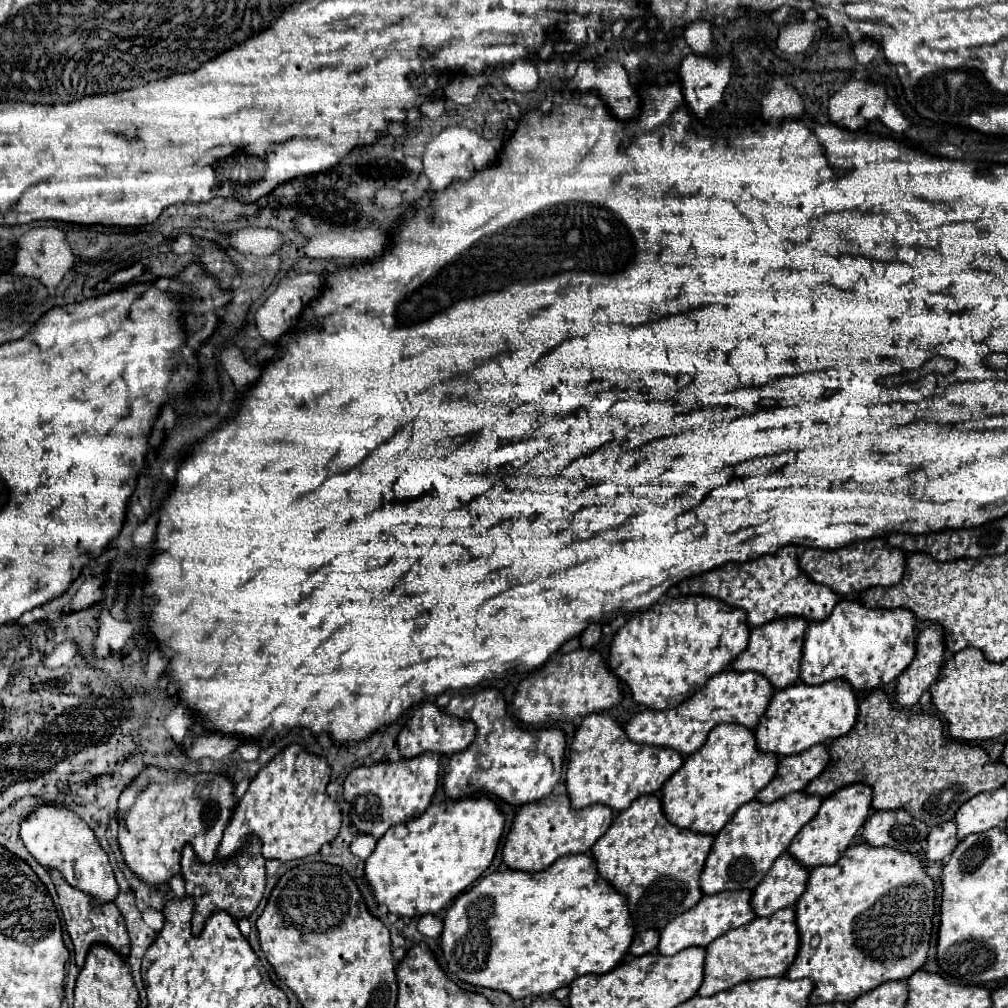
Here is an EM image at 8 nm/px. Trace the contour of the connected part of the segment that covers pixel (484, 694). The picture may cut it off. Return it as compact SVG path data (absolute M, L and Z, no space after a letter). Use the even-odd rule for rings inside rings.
M484 688L472 694L456 694L444 708L446 714L472 720L476 724L476 738L470 748L450 758L444 770L444 792L452 800L470 798L478 792L490 792L500 800L522 806L552 794L560 782L566 738L558 728L524 730L506 714L504 696L496 688Z

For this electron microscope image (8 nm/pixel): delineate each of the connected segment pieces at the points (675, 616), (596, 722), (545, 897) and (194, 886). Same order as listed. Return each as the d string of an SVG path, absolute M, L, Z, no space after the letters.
M688 596L684 600L672 600L666 604L654 604L644 612L634 614L616 634L610 644L610 672L624 680L632 692L636 704L644 704L652 710L666 710L682 704L694 692L698 692L714 674L726 670L730 662L746 650L750 628L746 624L746 612L724 604L722 600L708 596Z
M606 714L586 716L574 734L566 770L566 790L572 808L606 804L614 812L626 810L638 796L656 794L682 766L682 756L670 748L632 744L620 724Z
M568 854L564 858L558 858L552 866L548 866L542 872L520 872L520 870L504 870L504 872L494 872L486 878L482 878L478 884L474 884L470 890L462 892L452 906L446 910L444 916L444 930L440 936L440 944L442 944L442 952L444 958L448 962L448 970L462 982L470 984L470 986L482 986L482 988L490 988L490 990L500 990L510 994L514 1000L526 998L526 996L548 996L552 994L552 990L560 988L560 986L568 986L570 980L574 980L576 976L584 976L584 974L606 974L610 970L614 970L620 960L624 958L624 954L628 952L630 940L634 936L634 922L630 920L628 914L628 906L626 906L626 898L616 892L596 870L596 862L588 856L588 854Z
M250 838L246 848L240 848L232 858L224 862L210 862L204 864L200 862L190 846L184 846L182 850L182 878L186 882L186 894L194 898L194 916L192 916L192 934L200 934L204 928L204 922L214 910L224 910L228 912L234 920L248 918L256 906L260 904L264 896L264 886L266 886L266 860L260 854L260 840Z

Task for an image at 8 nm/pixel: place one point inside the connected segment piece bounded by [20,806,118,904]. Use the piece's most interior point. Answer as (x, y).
(59, 840)

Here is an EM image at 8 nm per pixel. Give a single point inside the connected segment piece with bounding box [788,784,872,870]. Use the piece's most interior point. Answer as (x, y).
(830, 832)

